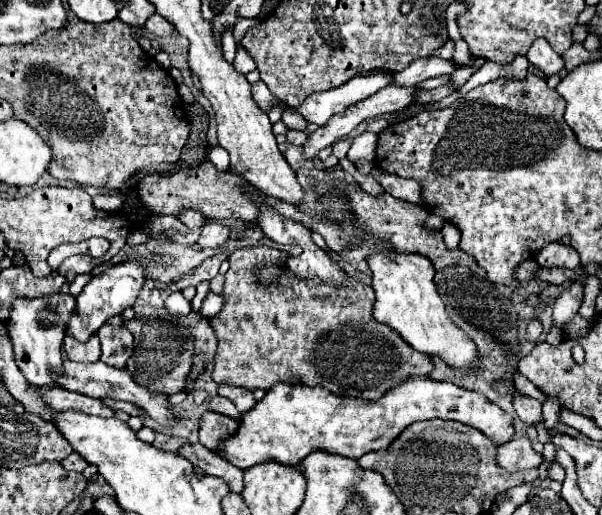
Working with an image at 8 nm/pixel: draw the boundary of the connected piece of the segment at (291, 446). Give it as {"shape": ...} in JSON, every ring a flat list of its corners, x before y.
{"shape":[[408,377,376,401,336,397,322,387,282,381,274,383,266,395,263,390,255,390,253,395,258,403,240,417,236,433,220,441,220,457,228,459,228,463,238,469,248,469,270,459,296,465,304,455,318,449,360,459,370,451,386,449,412,421,426,419,450,419,478,427,500,445,514,435,512,415,490,403,482,393,462,389,454,383,434,381,430,377]]}

